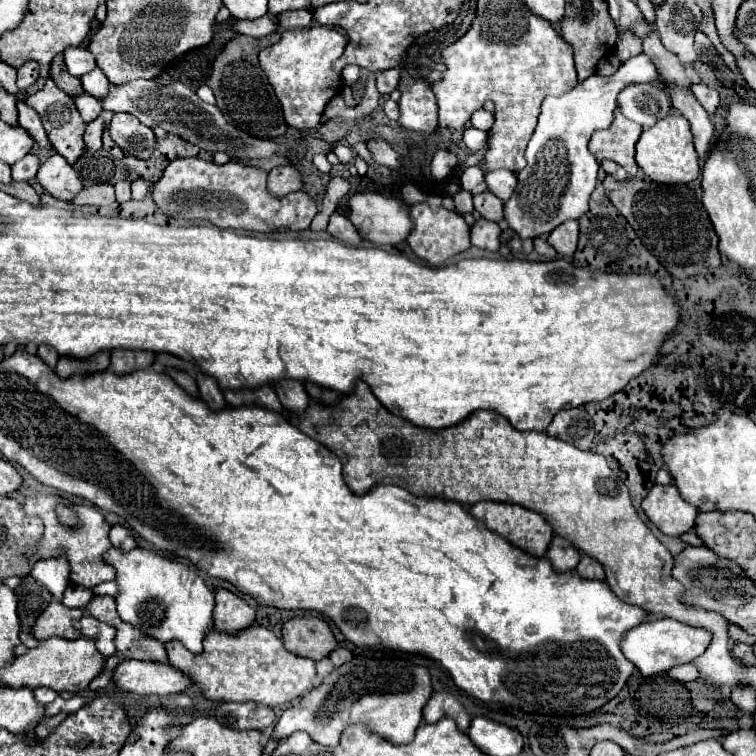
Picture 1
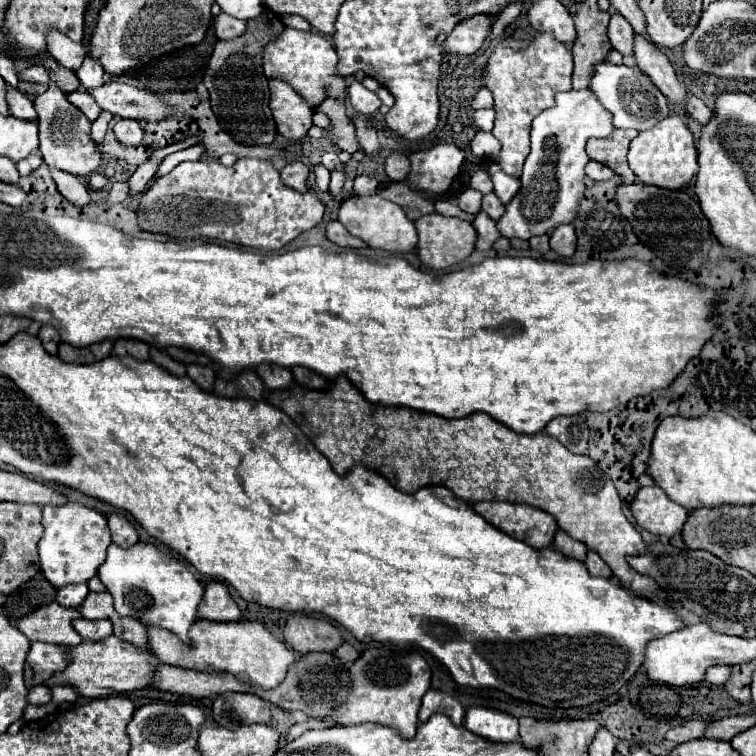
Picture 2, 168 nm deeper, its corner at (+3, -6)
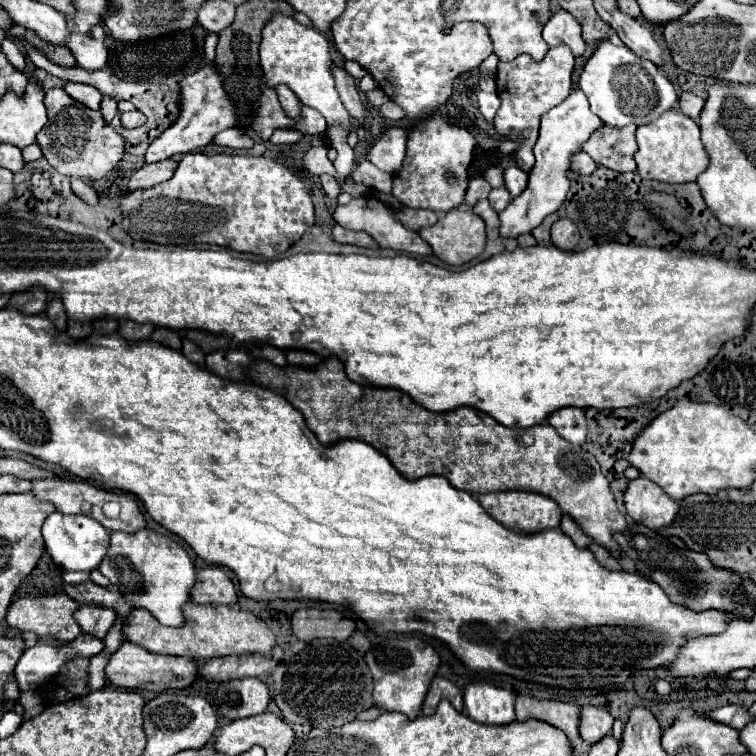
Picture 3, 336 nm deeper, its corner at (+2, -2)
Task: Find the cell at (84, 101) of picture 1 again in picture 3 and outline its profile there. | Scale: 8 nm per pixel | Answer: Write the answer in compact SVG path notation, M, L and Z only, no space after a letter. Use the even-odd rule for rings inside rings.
M68 82L64 86L64 90L78 102L82 102L84 106L88 106L90 110L100 110L100 102L102 102L102 94L92 88L92 86L86 86L86 84L74 84L74 82Z

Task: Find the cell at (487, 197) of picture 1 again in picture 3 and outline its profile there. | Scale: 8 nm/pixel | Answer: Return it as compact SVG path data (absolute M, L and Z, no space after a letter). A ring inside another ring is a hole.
M496 188L496 190L492 190L490 196L488 196L488 202L490 202L490 206L492 206L496 212L502 212L502 210L510 204L510 200L512 200L512 196L506 192L506 188Z

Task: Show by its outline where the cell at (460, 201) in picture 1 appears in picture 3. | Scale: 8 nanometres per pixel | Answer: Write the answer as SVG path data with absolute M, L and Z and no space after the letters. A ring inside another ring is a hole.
M472 178L472 180L470 180L470 184L468 184L468 190L466 190L464 204L466 204L468 208L474 208L478 200L488 198L490 190L492 190L492 188L490 188L490 184L486 184L486 180L484 180L484 178Z

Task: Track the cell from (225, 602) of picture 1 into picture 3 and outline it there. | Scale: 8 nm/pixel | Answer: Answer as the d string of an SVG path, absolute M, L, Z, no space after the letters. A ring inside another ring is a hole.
M208 566L204 570L198 570L196 584L190 594L196 604L234 606L238 602L238 594L236 594L236 588L234 588L230 576L216 566Z

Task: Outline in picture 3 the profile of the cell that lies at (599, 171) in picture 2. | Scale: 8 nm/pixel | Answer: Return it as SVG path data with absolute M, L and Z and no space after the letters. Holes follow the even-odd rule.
M580 152L572 160L572 170L578 172L578 174L592 174L596 168L598 168L598 164L586 152Z

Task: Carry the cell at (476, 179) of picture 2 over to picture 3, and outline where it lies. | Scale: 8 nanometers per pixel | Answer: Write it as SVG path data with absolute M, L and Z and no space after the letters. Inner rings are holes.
M498 166L488 168L488 170L484 172L484 178L486 178L486 182L488 182L492 188L498 188L498 186L502 186L502 184L504 184L504 178L502 178L502 168L498 168Z

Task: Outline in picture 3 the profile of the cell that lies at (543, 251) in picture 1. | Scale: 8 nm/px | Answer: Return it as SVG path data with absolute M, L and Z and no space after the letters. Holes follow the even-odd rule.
M550 214L550 216L532 232L532 236L536 238L538 244L550 244L550 228L552 228L552 224L554 224L558 218L560 218L560 214Z

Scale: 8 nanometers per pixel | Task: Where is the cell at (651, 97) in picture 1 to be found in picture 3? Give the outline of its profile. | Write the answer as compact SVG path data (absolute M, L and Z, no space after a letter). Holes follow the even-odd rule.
M610 40L596 46L582 70L578 86L586 94L592 112L610 126L626 126L628 122L640 126L654 122L678 102L674 86L650 60L638 58L628 48L618 48Z

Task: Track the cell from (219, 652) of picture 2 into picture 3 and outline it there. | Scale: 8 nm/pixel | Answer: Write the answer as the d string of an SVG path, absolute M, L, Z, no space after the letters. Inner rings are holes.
M186 604L186 624L182 628L168 628L154 620L150 612L142 608L134 608L134 620L124 624L126 638L152 654L166 654L166 656L184 656L192 660L208 660L216 656L230 656L230 654L262 654L272 656L276 646L274 632L252 612L240 610L236 606L200 606L200 604Z

